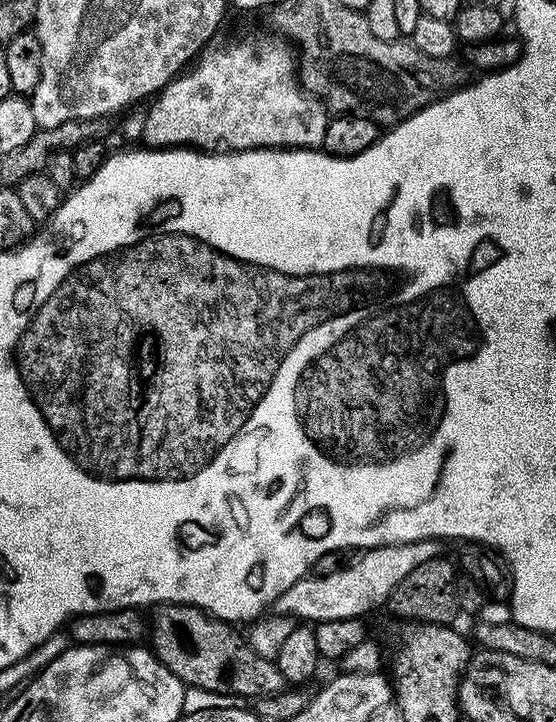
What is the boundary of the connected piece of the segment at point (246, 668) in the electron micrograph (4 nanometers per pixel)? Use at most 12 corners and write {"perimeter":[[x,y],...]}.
{"perimeter":[[194,604],[150,616],[151,651],[188,688],[289,687],[233,625]]}

